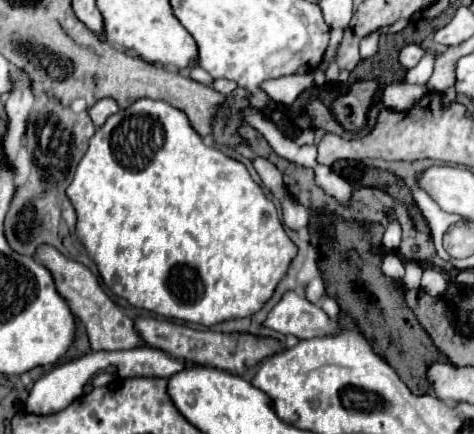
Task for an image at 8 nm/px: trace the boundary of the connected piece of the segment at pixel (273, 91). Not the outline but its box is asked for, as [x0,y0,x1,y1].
[259,72,313,106]

